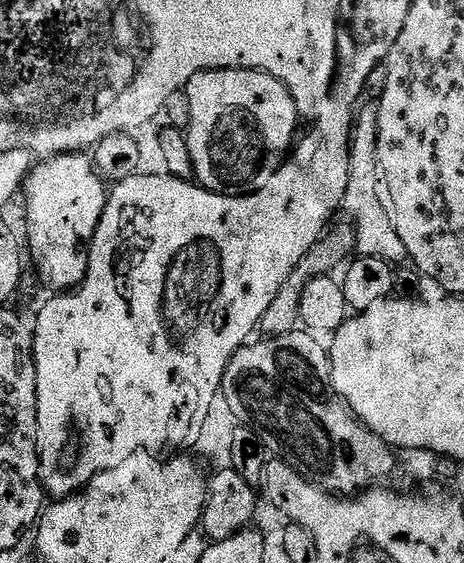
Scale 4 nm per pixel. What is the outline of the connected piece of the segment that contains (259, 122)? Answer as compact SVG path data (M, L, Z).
M211 69L194 75L186 92L190 99L190 123L186 136L195 180L212 193L226 193L230 197L243 197L266 187L284 164L297 136L296 101L288 88L274 79L274 75L263 73L261 69Z

